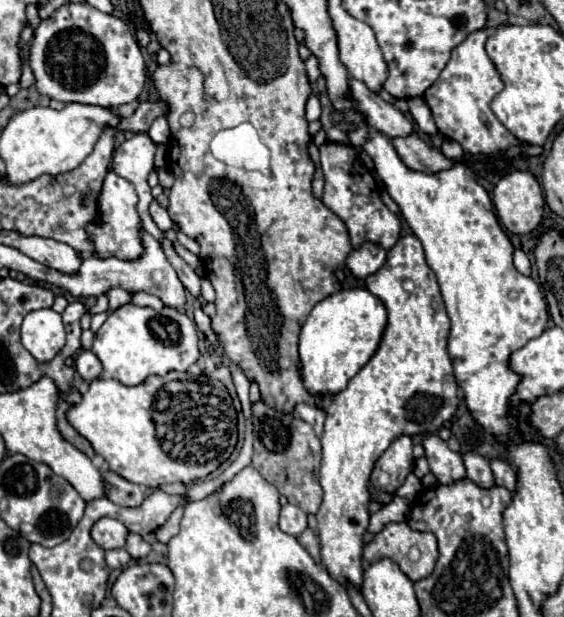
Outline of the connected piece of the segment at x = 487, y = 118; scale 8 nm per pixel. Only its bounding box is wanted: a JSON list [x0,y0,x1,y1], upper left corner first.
[425,32,519,158]

